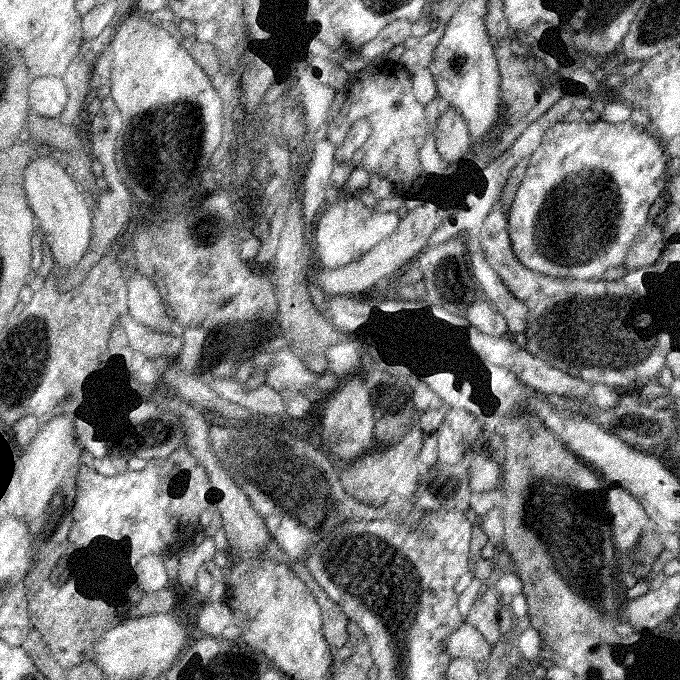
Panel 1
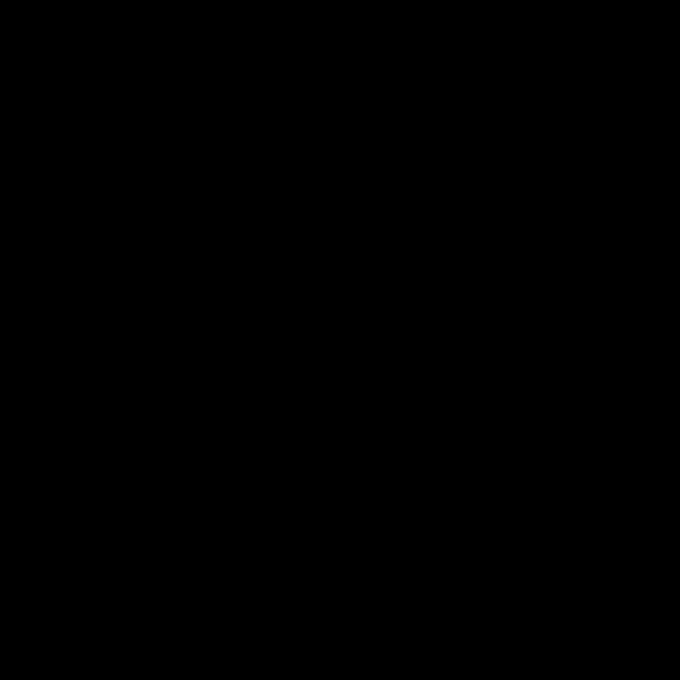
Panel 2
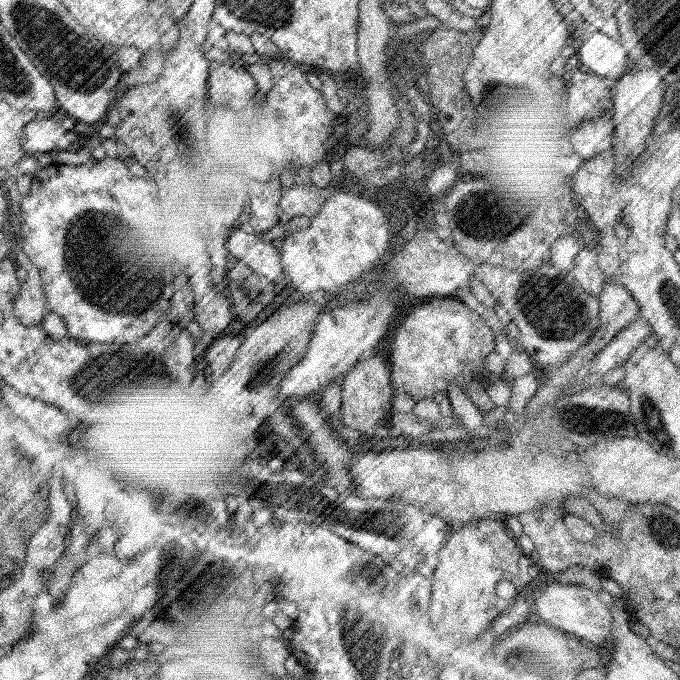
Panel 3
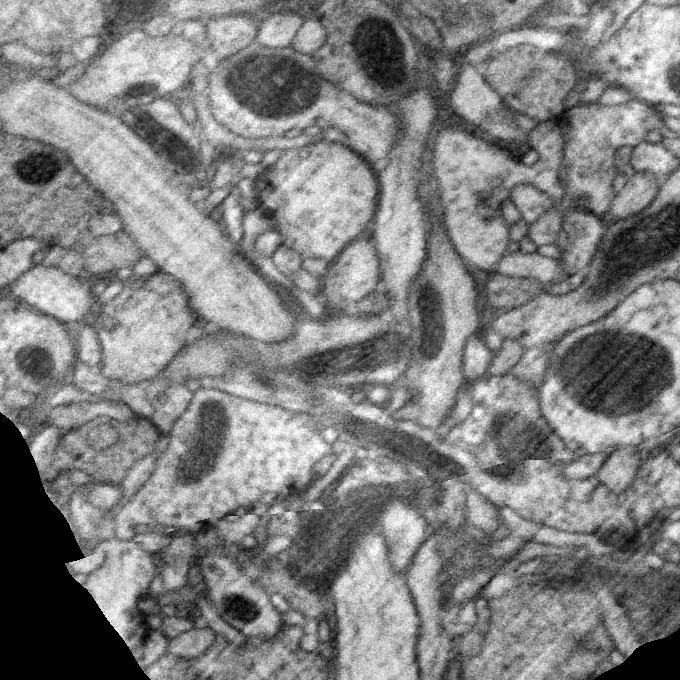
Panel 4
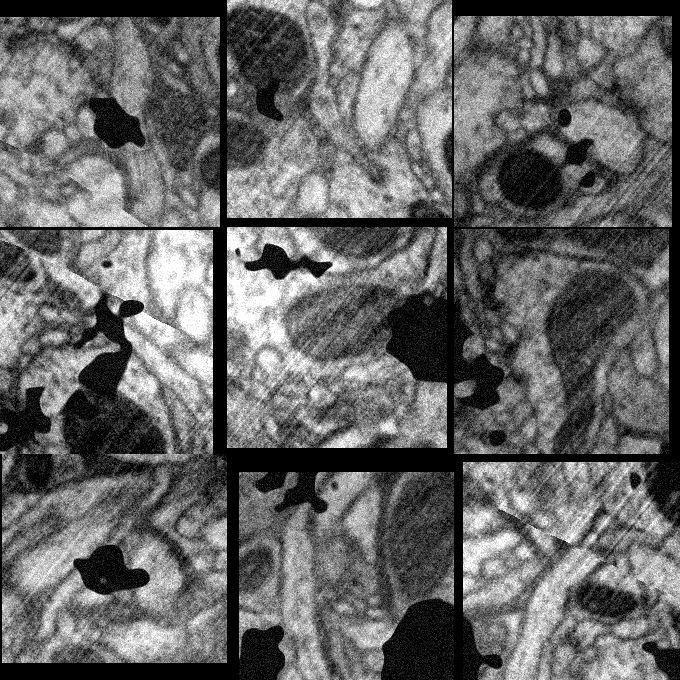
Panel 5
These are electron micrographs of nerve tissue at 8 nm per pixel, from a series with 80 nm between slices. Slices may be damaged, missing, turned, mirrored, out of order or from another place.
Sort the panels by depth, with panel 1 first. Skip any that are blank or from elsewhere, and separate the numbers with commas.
1, 5, 3, 4

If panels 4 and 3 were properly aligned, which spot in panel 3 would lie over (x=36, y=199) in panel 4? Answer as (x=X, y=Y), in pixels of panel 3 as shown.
(x=640, y=554)

